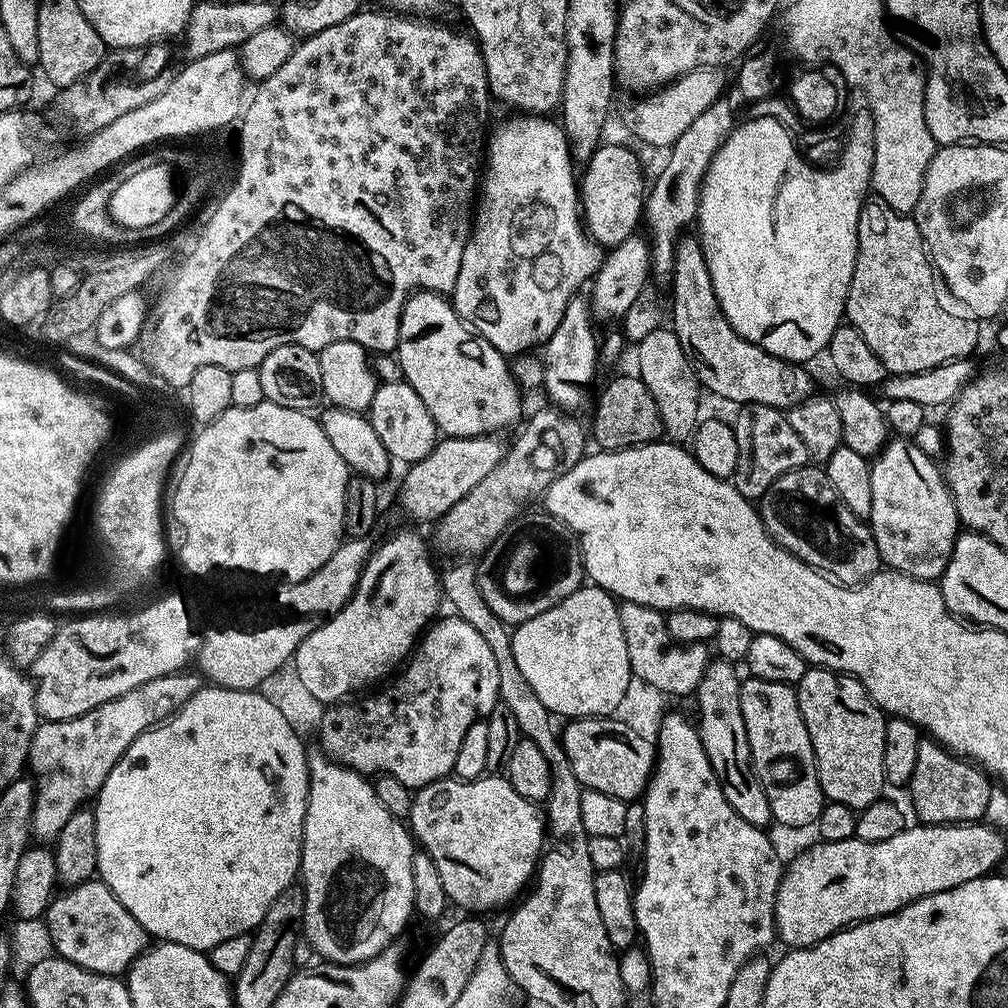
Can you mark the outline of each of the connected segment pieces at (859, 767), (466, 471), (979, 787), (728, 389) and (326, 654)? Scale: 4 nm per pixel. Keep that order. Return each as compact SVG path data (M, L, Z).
M809 667L795 690L810 734L825 801L859 810L881 799L883 792L880 791L886 788L882 766L885 713L854 677L833 672L830 668Z
M495 435L474 438L449 436L441 439L432 447L430 454L426 454L426 458L407 465L405 472L408 473L400 484L401 510L420 524L427 520L439 521L455 504L462 502L462 498L466 498L466 494L470 494L470 490L474 490L474 486L478 486L478 482L482 482L482 478L486 478L494 466L498 466L506 448L496 440L499 439Z
M931 738L921 739L918 746L918 763L915 764L914 774L906 785L907 791L912 791L912 808L916 811L920 824L967 824L983 821L993 787L993 781L983 768L957 756L955 752L948 751L943 744L937 744Z
M681 239L676 244L676 257L672 263L672 321L670 327L675 332L690 366L694 370L697 380L705 389L708 388L716 396L724 400L733 400L736 406L746 404L761 404L771 408L787 410L796 404L801 404L813 395L812 376L807 372L807 367L791 363L787 360L779 360L776 356L766 354L758 346L746 342L732 329L727 318L722 314L718 306L718 300L710 282L710 270L706 270L706 260L702 246L695 239Z
M400 530L394 533L390 538L386 539L381 545L378 544L371 555L368 556L366 566L363 568L363 573L360 575L359 584L355 588L355 593L348 600L346 606L342 607L333 615L327 618L323 624L316 627L304 638L298 646L293 656L293 664L296 668L298 678L303 683L305 689L314 695L318 701L323 704L333 704L343 701L346 697L353 695L354 690L362 687L364 684L370 684L384 677L396 664L401 665L403 660L413 651L418 637L423 633L423 630L433 621L433 618L439 604L442 604L441 579L437 567L434 568L429 554L426 552L426 546L423 540L410 530Z

